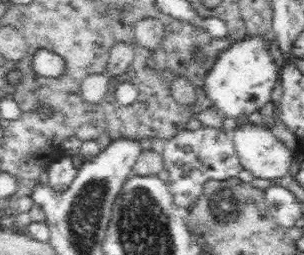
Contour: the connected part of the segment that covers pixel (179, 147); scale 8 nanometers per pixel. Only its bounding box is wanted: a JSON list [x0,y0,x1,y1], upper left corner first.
[163,126,242,213]

